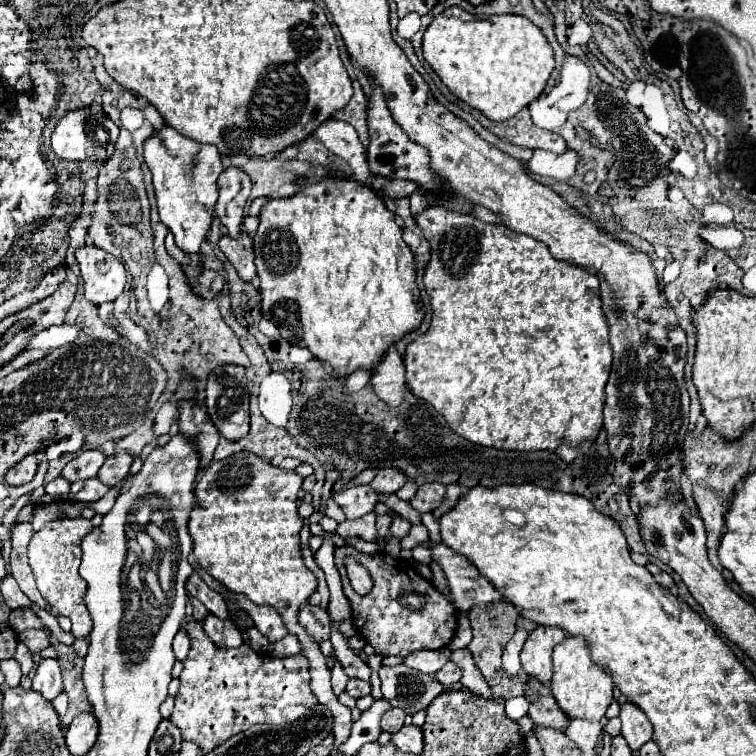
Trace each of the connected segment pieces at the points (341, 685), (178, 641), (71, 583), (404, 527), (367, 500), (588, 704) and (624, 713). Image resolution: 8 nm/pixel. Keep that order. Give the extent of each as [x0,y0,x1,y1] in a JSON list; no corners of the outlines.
[[331,662,347,696],[173,630,191,660],[29,518,93,638],[391,518,409,538],[333,484,377,520],[551,636,613,722],[619,702,653,750]]

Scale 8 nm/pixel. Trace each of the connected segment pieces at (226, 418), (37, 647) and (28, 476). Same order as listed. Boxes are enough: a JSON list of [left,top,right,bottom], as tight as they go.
[[207,366,249,440],[19,630,49,652],[5,454,37,486]]

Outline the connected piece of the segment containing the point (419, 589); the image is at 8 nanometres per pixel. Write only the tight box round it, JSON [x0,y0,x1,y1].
[335,546,457,658]

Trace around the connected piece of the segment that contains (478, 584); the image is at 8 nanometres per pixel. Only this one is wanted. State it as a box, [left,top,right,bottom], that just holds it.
[427,540,503,614]

